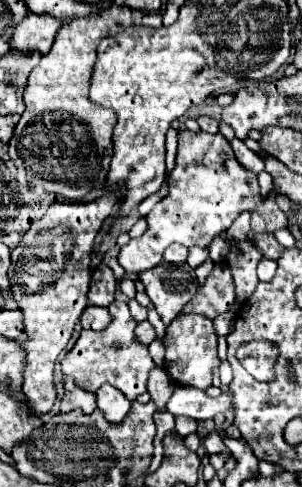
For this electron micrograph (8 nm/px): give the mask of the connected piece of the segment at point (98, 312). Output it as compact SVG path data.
M88 306L80 318L80 324L82 324L82 328L88 328L88 330L104 330L110 324L110 320L112 320L112 316L110 316L108 308Z

